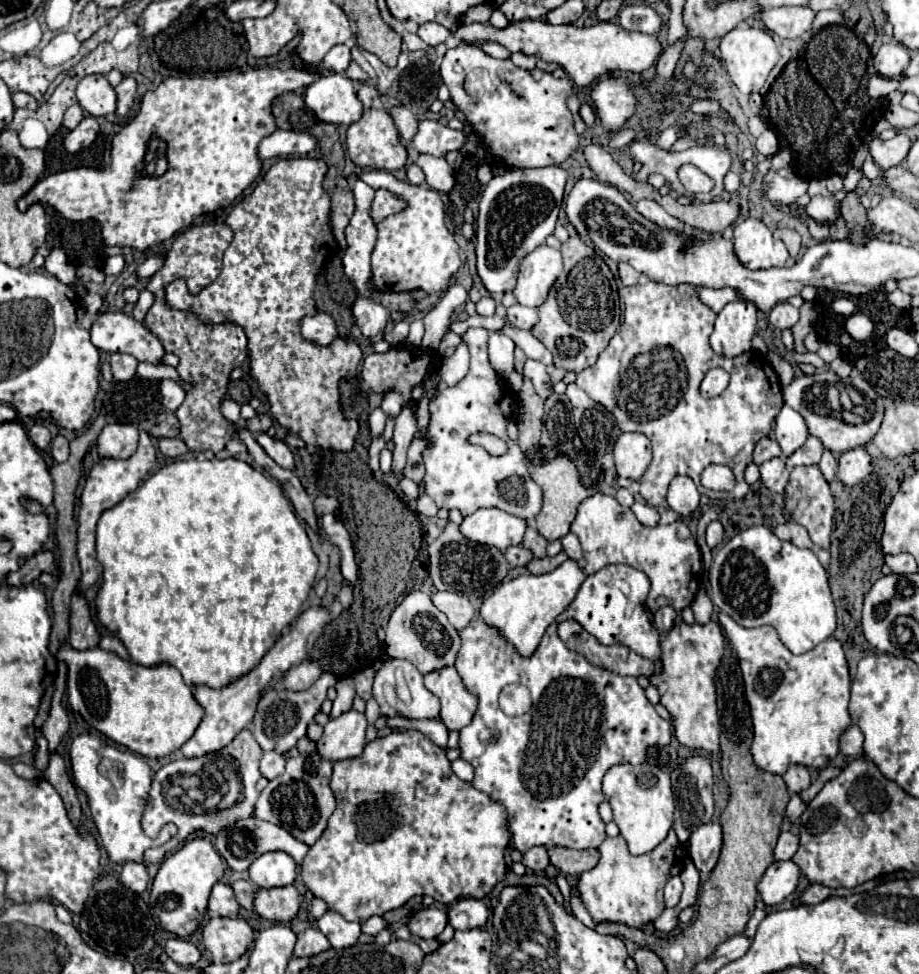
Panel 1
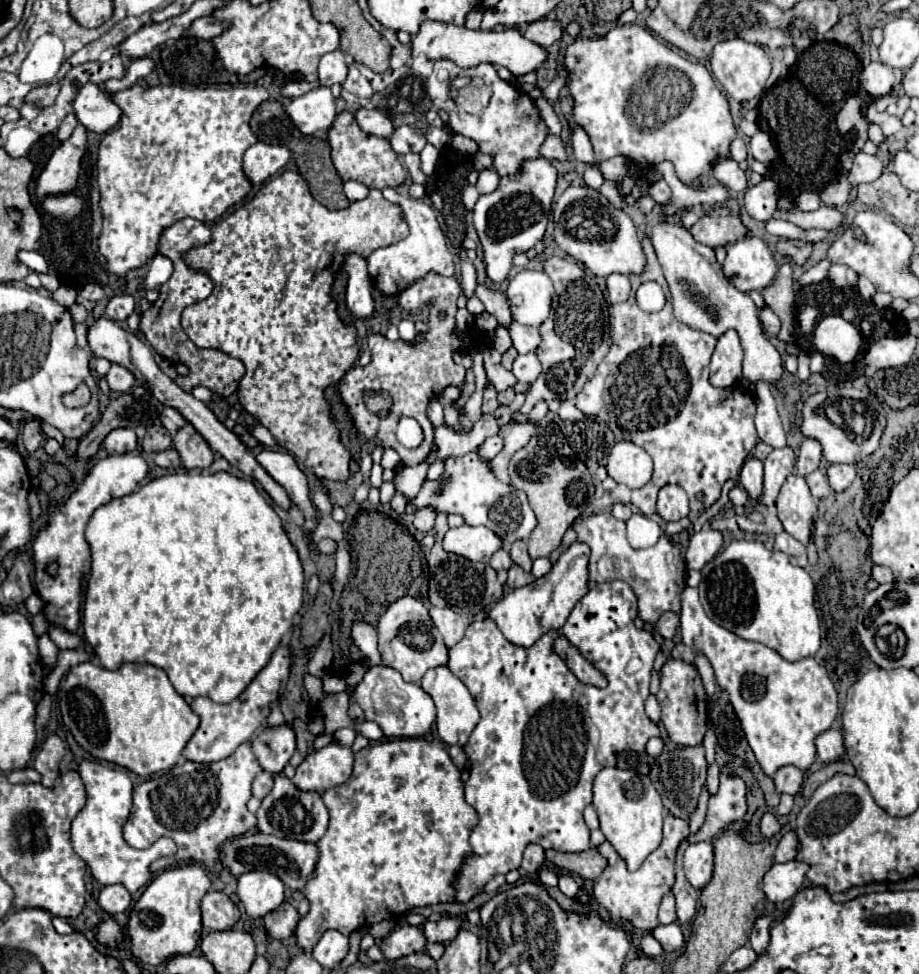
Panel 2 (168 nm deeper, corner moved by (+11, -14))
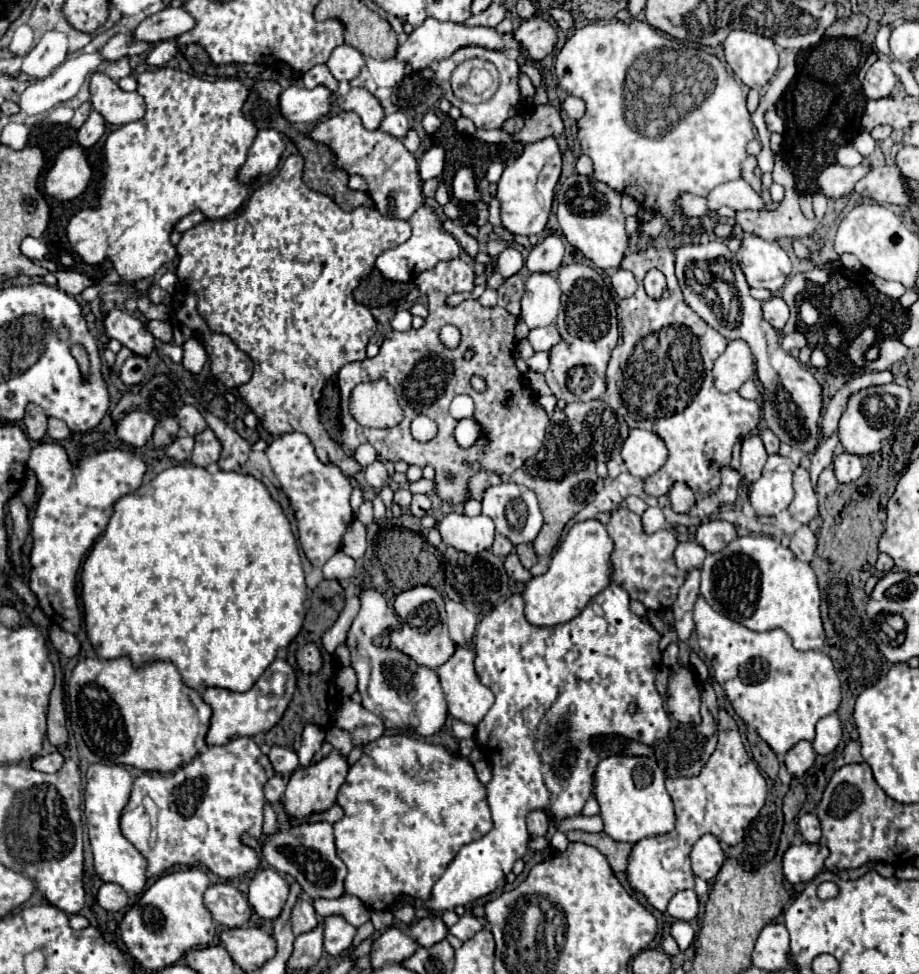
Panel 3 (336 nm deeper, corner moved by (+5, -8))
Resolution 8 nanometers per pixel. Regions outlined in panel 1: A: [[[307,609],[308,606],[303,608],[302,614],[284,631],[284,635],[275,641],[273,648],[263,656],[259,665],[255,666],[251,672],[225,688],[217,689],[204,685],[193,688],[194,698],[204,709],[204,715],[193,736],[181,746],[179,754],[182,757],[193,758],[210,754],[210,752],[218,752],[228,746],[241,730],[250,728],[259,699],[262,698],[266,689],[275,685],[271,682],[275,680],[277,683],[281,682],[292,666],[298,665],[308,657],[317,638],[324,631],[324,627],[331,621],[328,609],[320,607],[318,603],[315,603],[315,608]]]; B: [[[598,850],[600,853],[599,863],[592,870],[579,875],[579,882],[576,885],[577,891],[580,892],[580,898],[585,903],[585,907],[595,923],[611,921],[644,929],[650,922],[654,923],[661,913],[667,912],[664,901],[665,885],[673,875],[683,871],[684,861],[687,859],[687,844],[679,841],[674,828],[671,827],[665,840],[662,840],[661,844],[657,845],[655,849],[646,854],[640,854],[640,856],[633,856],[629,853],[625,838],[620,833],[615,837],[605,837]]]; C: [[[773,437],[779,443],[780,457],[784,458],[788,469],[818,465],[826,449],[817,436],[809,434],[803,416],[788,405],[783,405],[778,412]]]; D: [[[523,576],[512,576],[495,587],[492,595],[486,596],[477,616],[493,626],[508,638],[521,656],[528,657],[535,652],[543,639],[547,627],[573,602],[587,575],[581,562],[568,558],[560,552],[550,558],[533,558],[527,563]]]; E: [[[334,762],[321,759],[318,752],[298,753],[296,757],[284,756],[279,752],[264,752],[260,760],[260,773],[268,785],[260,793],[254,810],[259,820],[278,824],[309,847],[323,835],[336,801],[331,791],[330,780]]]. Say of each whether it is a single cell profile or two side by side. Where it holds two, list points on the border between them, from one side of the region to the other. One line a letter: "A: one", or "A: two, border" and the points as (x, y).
A: one
B: one
C: two, border (809, 434), (805, 441), (791, 455), (784, 459)
D: two, border (568, 559), (565, 559), (551, 571), (545, 573), (534, 574), (524, 571)
E: two, border (286, 756), (285, 769), (268, 781)

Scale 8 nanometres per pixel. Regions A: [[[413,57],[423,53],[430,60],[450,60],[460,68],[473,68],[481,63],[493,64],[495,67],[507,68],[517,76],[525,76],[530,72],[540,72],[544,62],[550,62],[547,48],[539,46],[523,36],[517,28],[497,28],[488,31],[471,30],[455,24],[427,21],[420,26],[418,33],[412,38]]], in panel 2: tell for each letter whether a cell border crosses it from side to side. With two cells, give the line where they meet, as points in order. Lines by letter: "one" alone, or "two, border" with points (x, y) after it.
A: one

